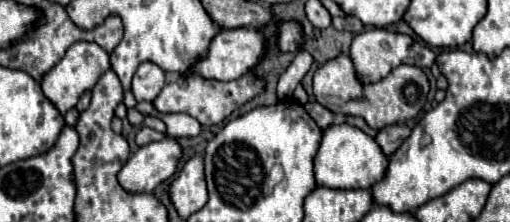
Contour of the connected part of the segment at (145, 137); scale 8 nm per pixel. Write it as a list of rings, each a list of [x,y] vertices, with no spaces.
[[[141,127],[141,131],[137,133],[137,145],[147,145],[147,143],[153,143],[153,141],[161,141],[165,137],[165,133],[159,133],[159,131],[151,131],[147,127]]]

